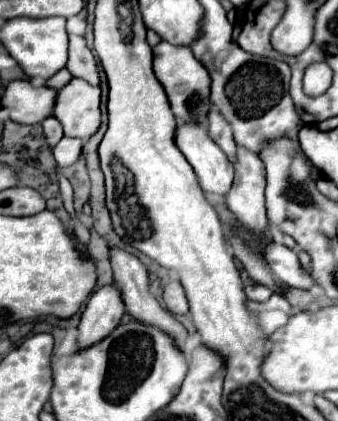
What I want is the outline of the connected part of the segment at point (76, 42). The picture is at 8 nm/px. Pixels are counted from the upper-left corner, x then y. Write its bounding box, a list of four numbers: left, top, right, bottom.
[66,35,98,85]

